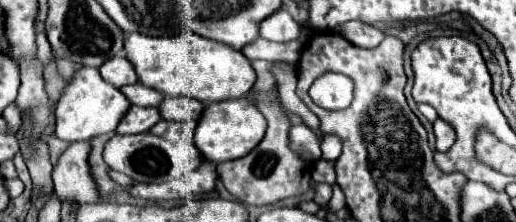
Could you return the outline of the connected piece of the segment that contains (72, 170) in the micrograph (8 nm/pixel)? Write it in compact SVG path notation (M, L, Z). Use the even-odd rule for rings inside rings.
M77 143L77 147L69 147L57 161L53 169L55 195L61 201L73 203L101 203L97 185L91 175L89 165L91 143Z

